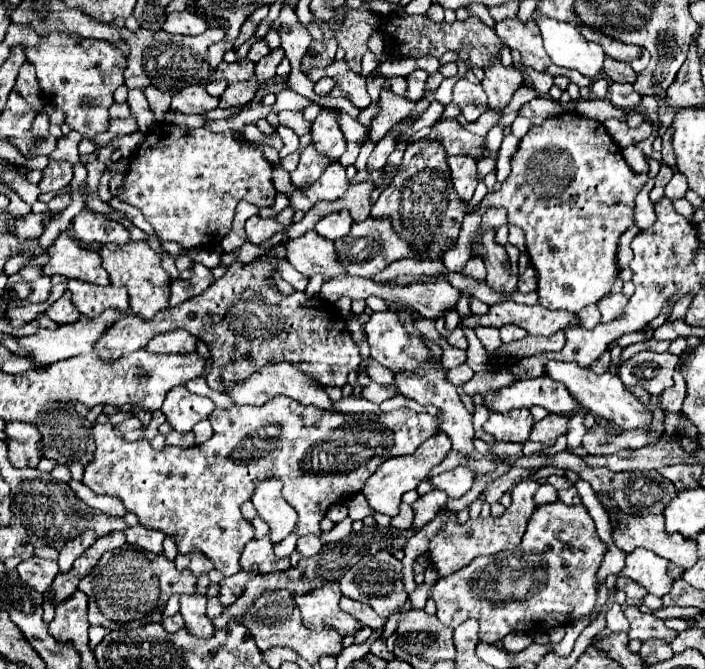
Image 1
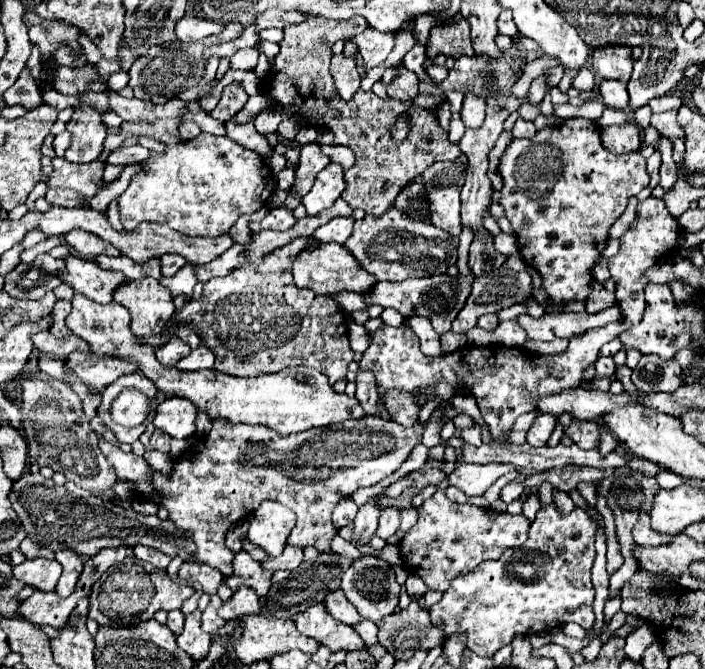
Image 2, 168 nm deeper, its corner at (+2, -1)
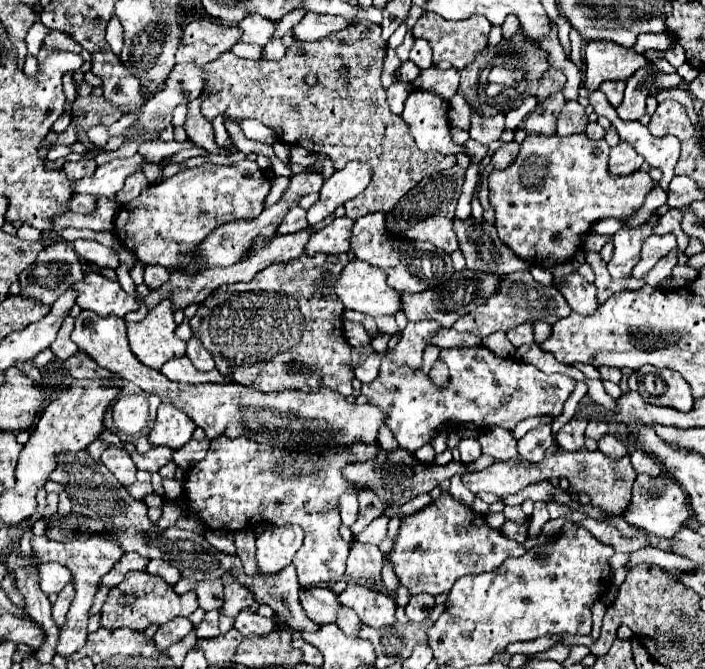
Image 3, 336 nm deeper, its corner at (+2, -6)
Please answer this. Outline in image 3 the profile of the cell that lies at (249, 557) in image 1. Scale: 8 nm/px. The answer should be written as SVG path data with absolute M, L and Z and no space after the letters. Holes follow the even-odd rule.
M232 574L222 576L222 580L224 580L224 606L222 606L224 616L234 618L238 616L240 610L250 610L250 612L258 610L260 604L254 600L252 592L246 586L242 586Z

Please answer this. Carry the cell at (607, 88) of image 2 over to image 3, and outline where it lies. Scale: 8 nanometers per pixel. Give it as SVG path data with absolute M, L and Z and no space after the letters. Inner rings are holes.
M614 80L614 82L602 82L600 90L606 94L608 102L610 102L614 108L618 108L618 106L622 104L622 96L624 96L624 82L618 82L618 80Z

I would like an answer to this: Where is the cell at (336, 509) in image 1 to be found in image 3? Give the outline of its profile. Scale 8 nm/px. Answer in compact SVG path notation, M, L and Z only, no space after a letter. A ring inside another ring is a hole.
M342 494L338 498L338 510L344 526L352 526L354 518L358 516L358 500L356 494Z

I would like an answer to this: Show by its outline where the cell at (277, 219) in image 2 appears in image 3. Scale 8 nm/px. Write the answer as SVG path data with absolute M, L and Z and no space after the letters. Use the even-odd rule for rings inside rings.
M300 206L292 208L284 220L278 226L278 234L294 234L294 232L302 232L308 228L308 220L306 220L306 210L302 210Z

